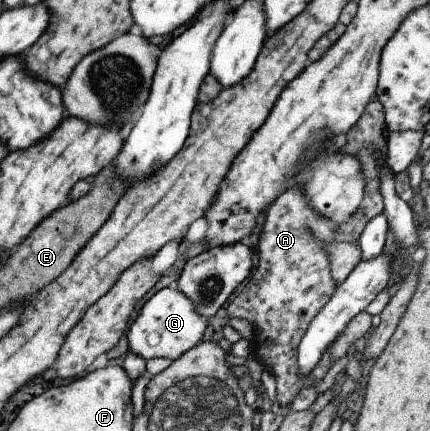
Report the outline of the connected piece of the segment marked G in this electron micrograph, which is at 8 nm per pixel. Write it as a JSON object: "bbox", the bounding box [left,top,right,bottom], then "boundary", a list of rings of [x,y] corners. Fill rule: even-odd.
{"bbox":[127,286,207,361],"boundary":[[[168,286],[155,292],[141,306],[137,318],[127,328],[127,349],[139,358],[167,358],[173,361],[189,348],[196,346],[206,327],[207,318],[195,312],[189,298],[185,298],[177,288]]]}

